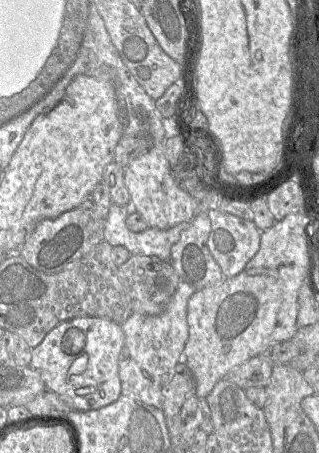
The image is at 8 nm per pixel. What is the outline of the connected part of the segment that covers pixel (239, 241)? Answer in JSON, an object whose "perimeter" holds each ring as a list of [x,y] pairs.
{"perimeter":[[[219,209],[208,212],[211,232],[207,245],[225,277],[239,274],[258,252],[261,231],[253,221]]]}

